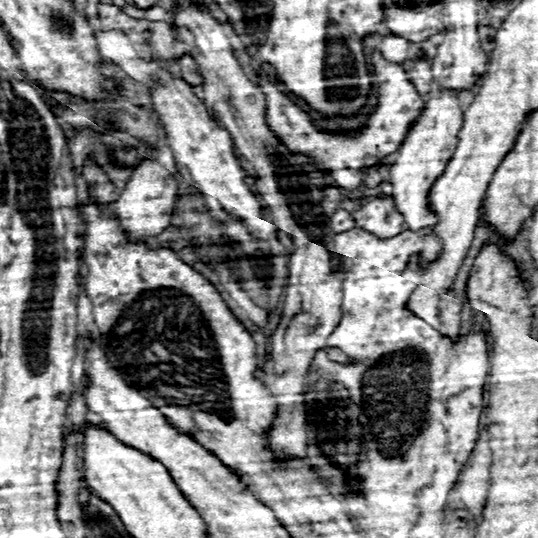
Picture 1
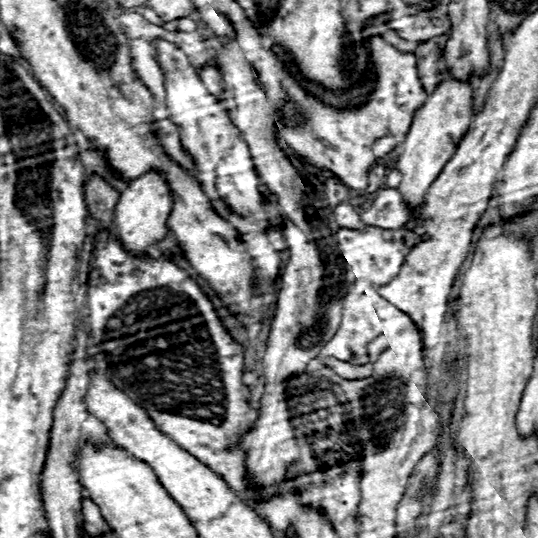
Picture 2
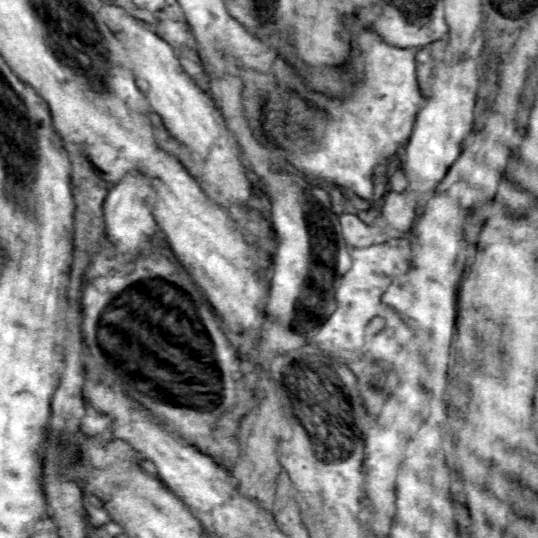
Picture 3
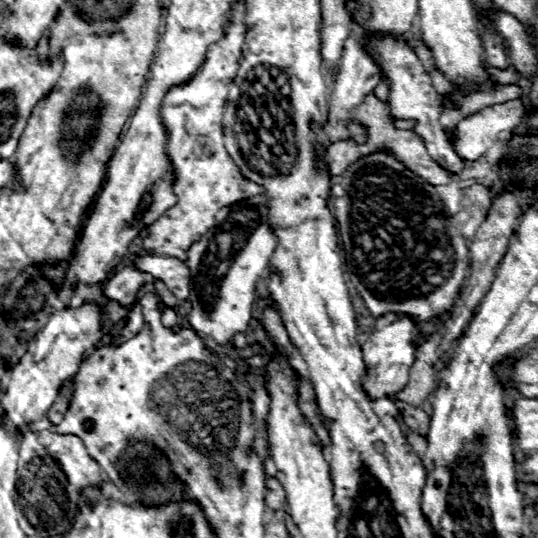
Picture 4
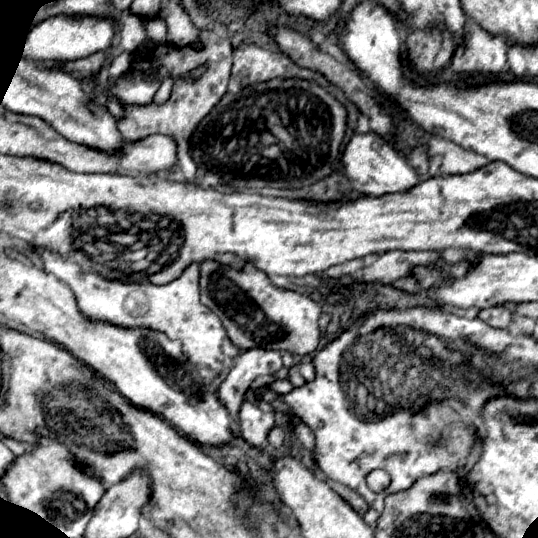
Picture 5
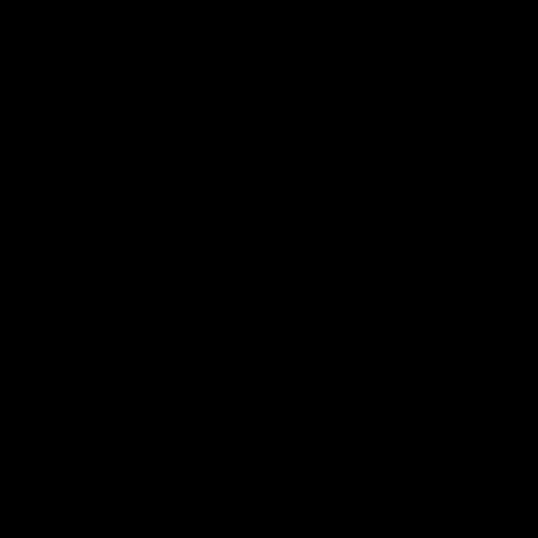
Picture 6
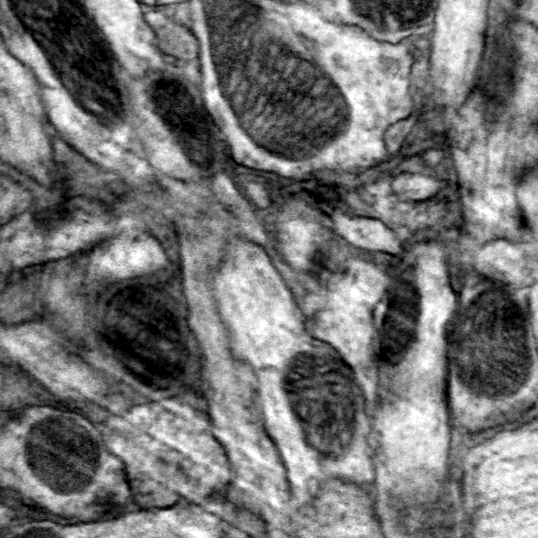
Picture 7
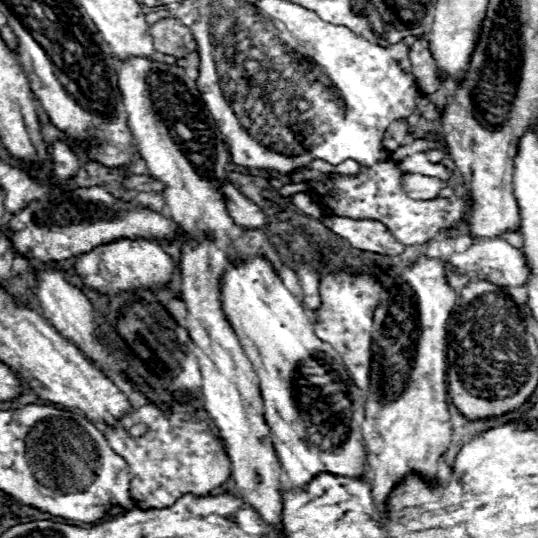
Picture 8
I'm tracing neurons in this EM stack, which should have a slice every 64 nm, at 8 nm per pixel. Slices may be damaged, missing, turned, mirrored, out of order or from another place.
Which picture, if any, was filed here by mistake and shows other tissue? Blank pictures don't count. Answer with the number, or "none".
none

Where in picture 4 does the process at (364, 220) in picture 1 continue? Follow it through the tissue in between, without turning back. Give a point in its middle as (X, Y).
(122, 286)

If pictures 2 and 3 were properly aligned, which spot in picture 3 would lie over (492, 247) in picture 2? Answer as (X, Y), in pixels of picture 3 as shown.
(499, 250)

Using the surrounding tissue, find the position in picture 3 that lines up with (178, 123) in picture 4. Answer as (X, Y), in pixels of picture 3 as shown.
(403, 377)

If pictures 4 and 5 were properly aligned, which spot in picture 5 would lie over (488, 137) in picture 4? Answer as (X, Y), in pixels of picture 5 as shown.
(191, 25)

